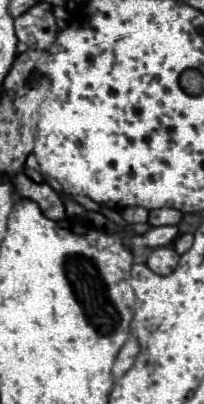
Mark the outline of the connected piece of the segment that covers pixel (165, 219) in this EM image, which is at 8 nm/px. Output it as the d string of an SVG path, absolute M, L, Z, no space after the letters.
M159 208L149 210L149 224L151 226L177 226L181 220L181 212L175 208Z

